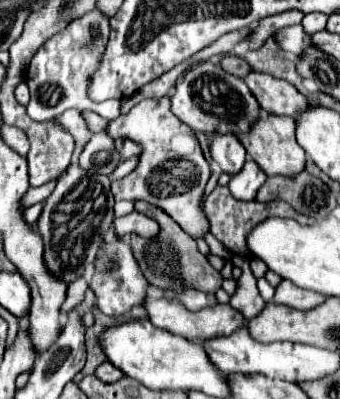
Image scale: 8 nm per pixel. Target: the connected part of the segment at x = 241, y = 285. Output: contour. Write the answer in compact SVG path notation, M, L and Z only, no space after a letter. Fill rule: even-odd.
M240 255L240 263L242 263L242 276L236 280L236 292L230 298L230 304L242 312L246 316L246 320L258 316L258 312L262 312L262 308L266 306L266 302L262 300L258 288L256 288L256 278L250 272L250 258Z

